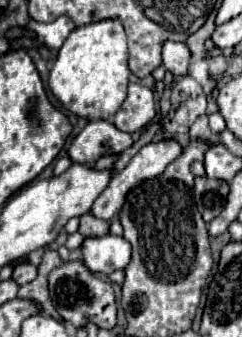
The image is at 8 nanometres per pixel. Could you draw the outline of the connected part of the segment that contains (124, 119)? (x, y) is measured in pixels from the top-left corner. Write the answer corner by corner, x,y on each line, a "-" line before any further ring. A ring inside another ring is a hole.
130,83
128,85
128,97
114,115
112,123
126,133
134,133
144,129
152,119
156,117
156,103
154,103
154,93
152,89

